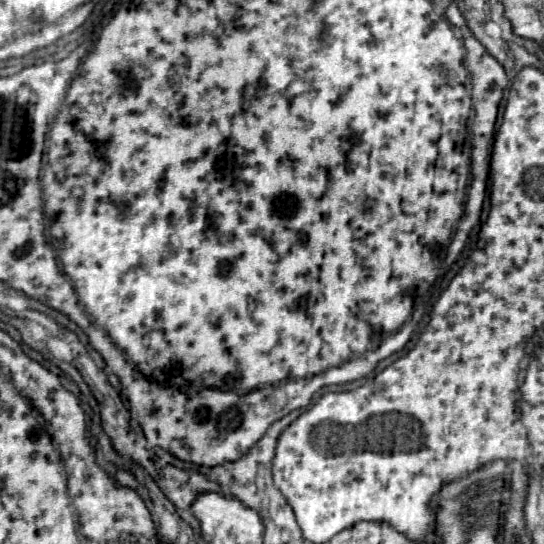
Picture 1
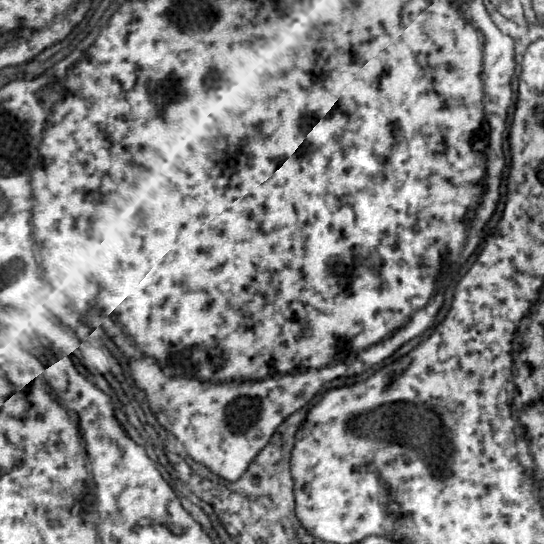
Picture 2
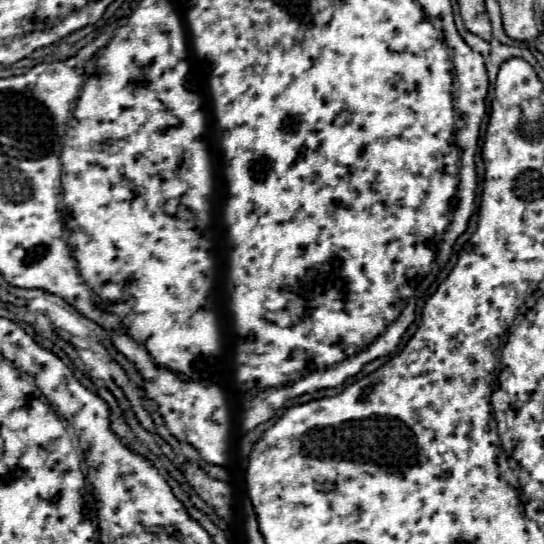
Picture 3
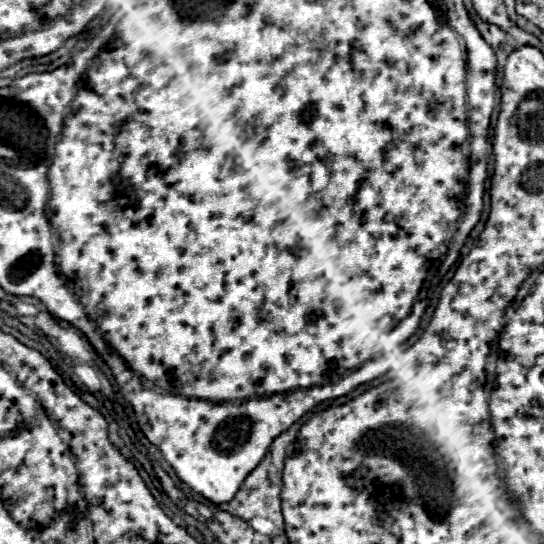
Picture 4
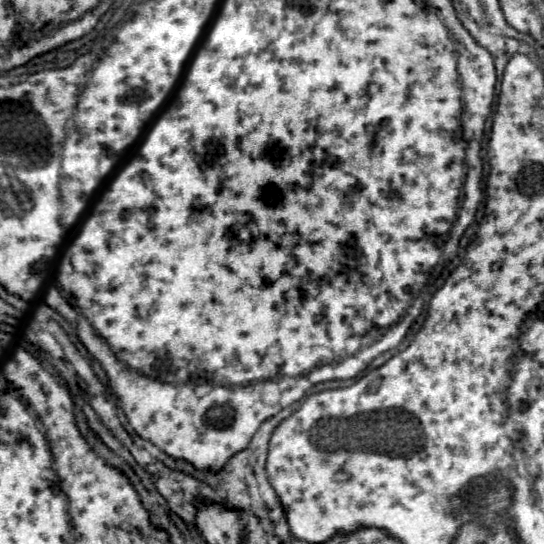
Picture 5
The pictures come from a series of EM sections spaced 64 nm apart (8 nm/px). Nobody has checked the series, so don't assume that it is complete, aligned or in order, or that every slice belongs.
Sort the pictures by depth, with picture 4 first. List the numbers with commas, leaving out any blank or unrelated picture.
4, 2, 3, 5, 1

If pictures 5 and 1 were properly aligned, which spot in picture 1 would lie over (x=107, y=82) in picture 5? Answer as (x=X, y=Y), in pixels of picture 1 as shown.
(x=95, y=74)

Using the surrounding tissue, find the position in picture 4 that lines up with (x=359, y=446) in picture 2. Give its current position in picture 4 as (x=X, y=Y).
(x=349, y=465)

